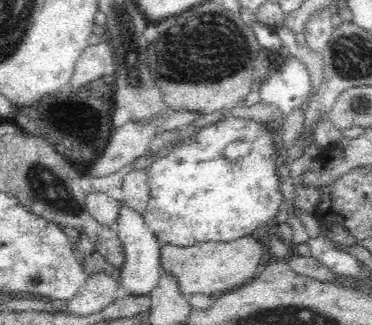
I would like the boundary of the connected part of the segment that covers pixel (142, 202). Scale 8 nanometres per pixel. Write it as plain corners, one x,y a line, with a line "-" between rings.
146,167
132,170
125,175
121,187
123,192
120,201
125,202
132,210
141,214
147,209
151,195
148,179
149,175

